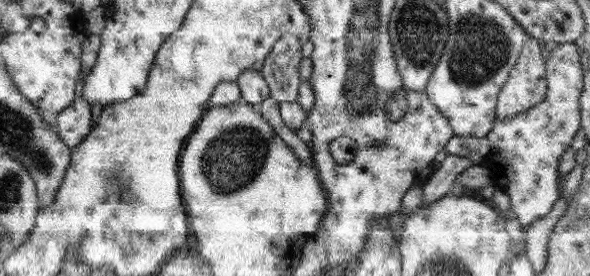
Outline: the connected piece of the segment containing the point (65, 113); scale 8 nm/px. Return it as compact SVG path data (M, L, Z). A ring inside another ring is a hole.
M78 96L63 111L58 113L58 133L62 142L72 149L84 142L84 137L92 130L91 104Z

